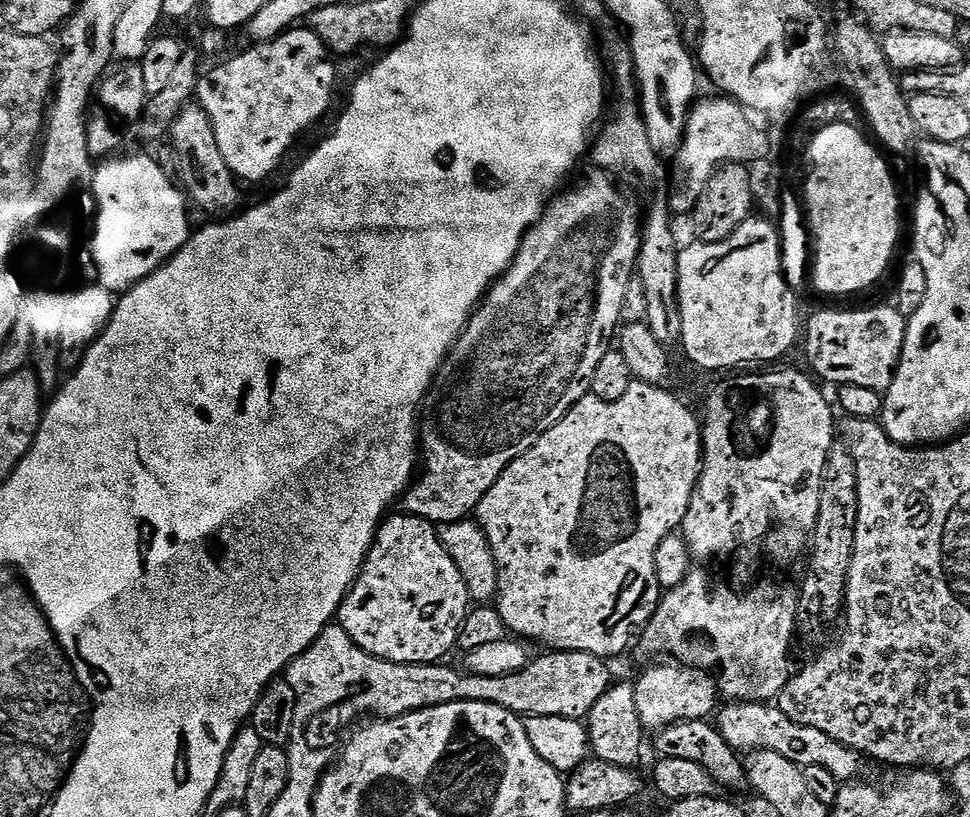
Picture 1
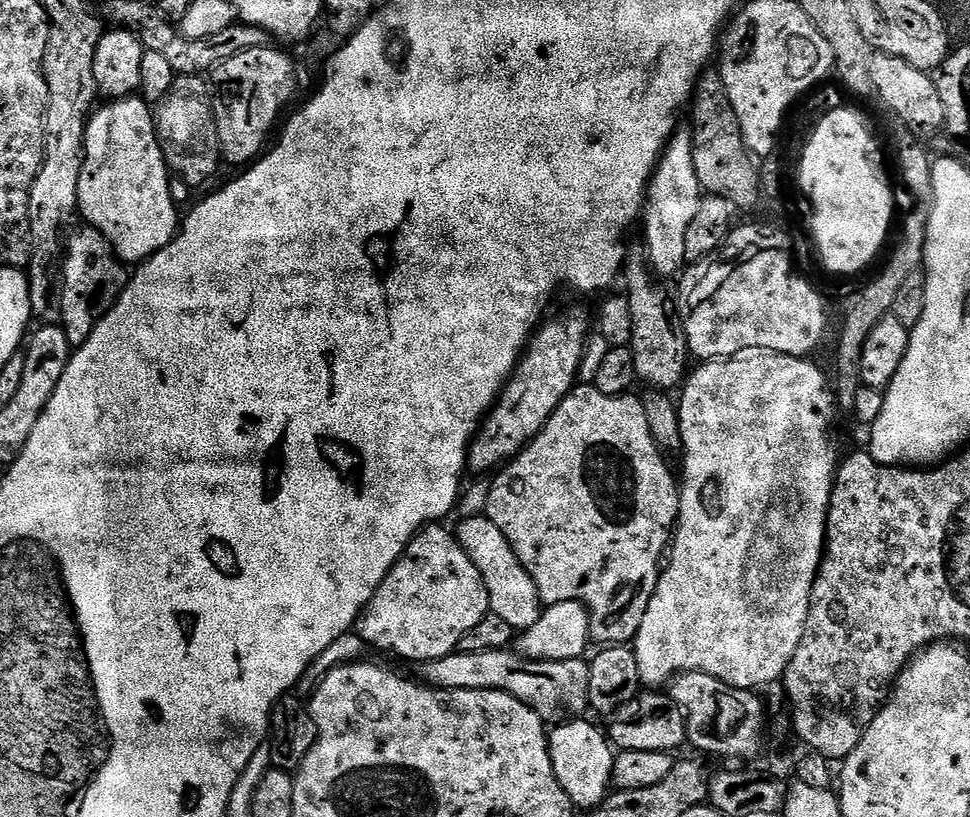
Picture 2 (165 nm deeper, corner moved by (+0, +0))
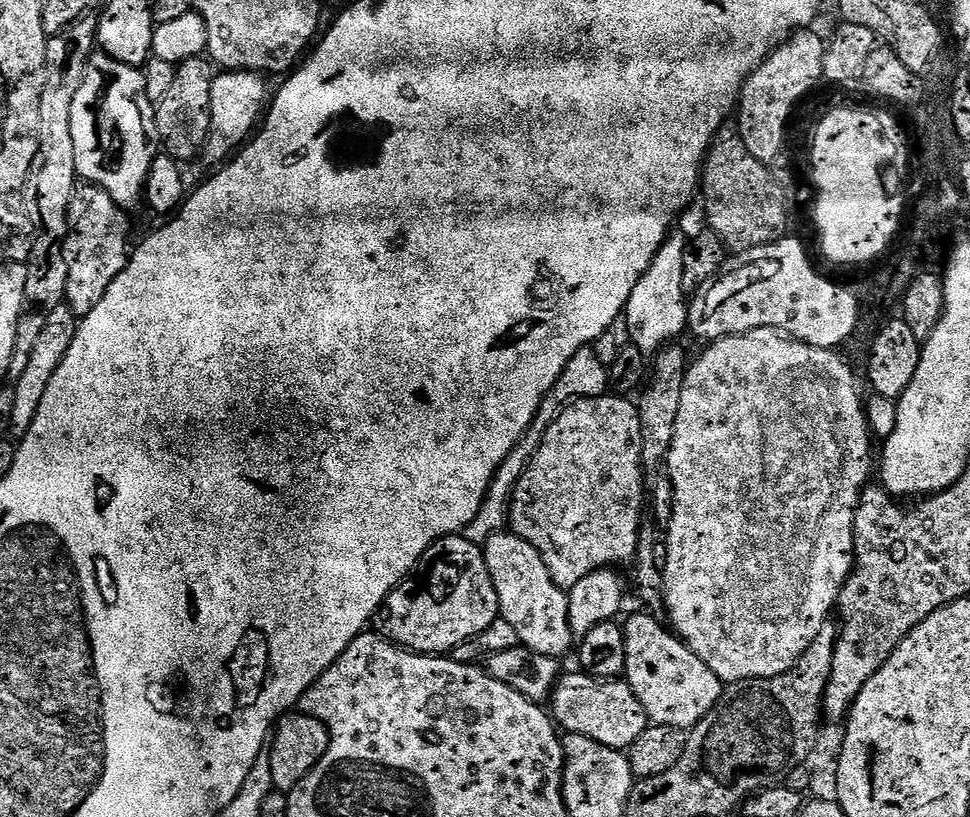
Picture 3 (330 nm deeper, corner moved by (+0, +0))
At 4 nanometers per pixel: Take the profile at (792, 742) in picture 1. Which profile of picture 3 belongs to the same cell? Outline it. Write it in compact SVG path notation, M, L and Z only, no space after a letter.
M651 614L643 615L632 616L622 624L626 638L626 666L623 679L627 680L638 700L642 702L652 724L691 730L698 722L702 722L702 718L706 718L706 714L714 710L714 706L724 694L726 685L718 678L718 674L714 674L714 670L710 670L710 666L706 666L706 662L702 662L702 658L698 658L698 654L691 652L688 645L669 631L657 617Z

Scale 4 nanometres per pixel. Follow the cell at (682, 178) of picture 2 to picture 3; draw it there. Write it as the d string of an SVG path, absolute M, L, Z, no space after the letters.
M679 230L669 232L660 249L650 262L646 274L638 278L624 309L623 319L628 321L630 343L642 350L645 358L655 357L662 348L667 348L688 328L689 297L682 286L682 266L686 266L686 250L689 237Z

